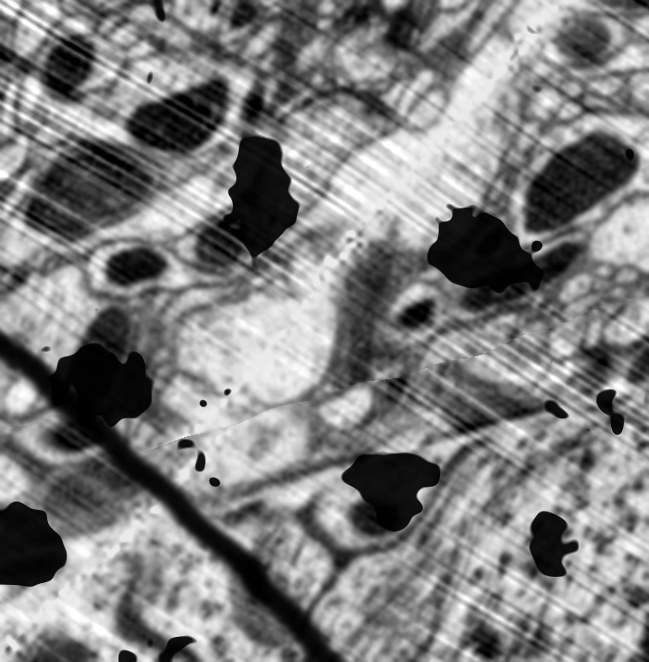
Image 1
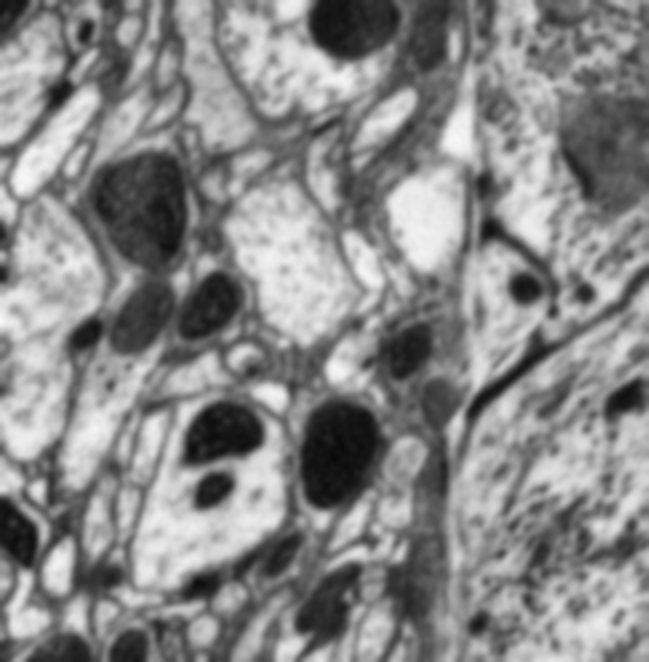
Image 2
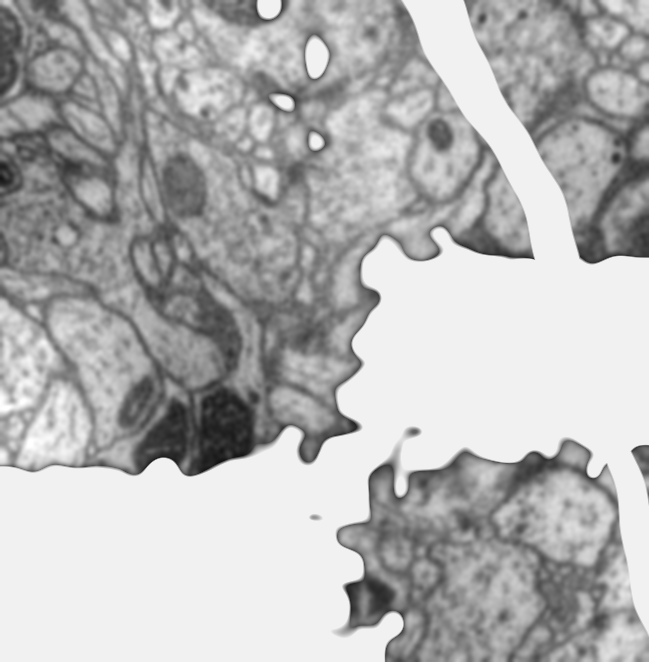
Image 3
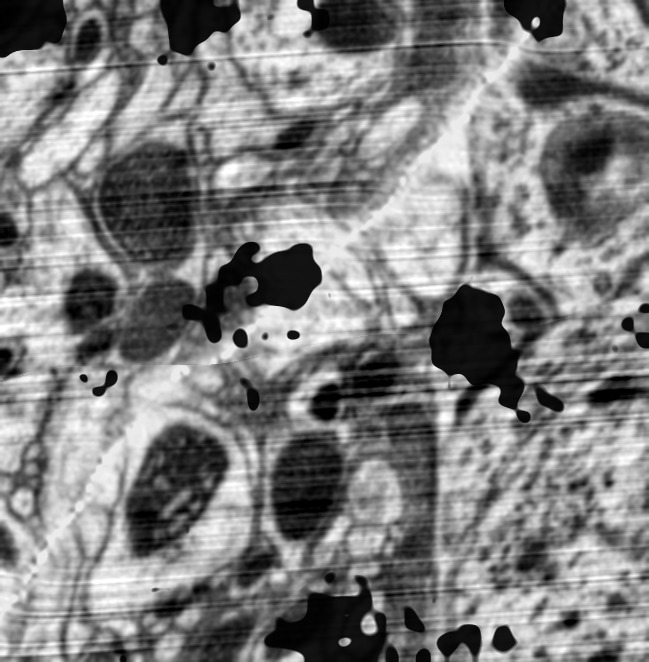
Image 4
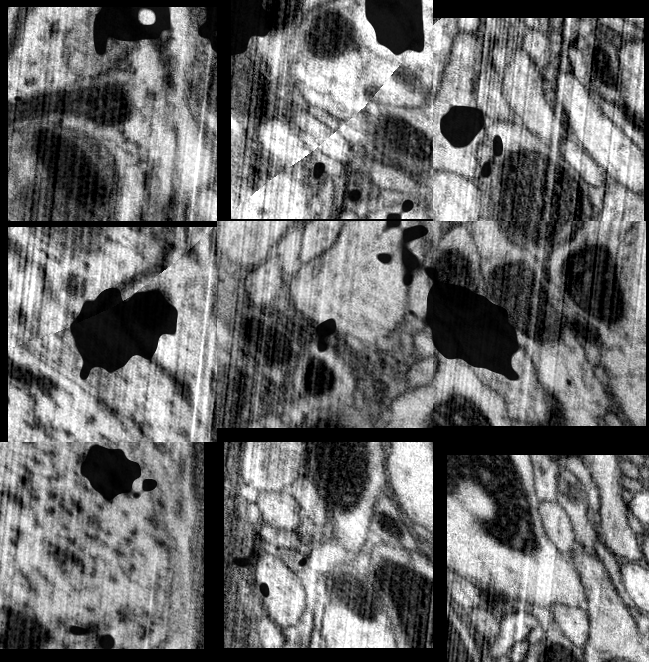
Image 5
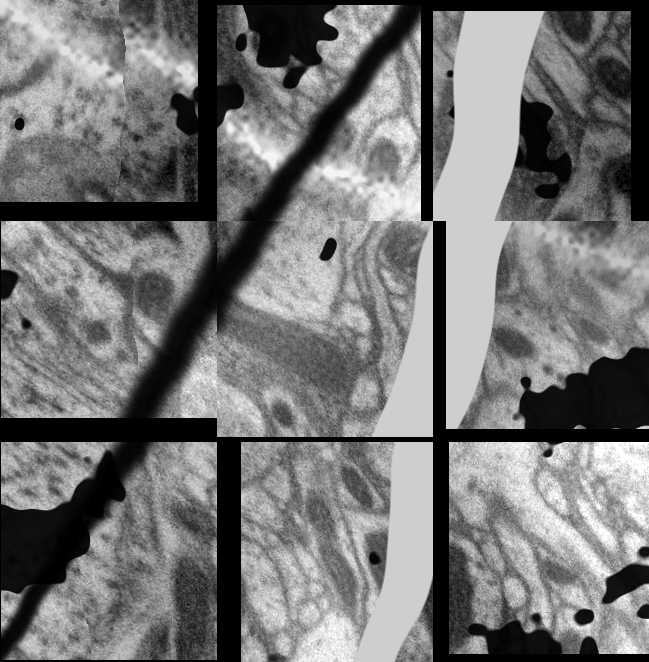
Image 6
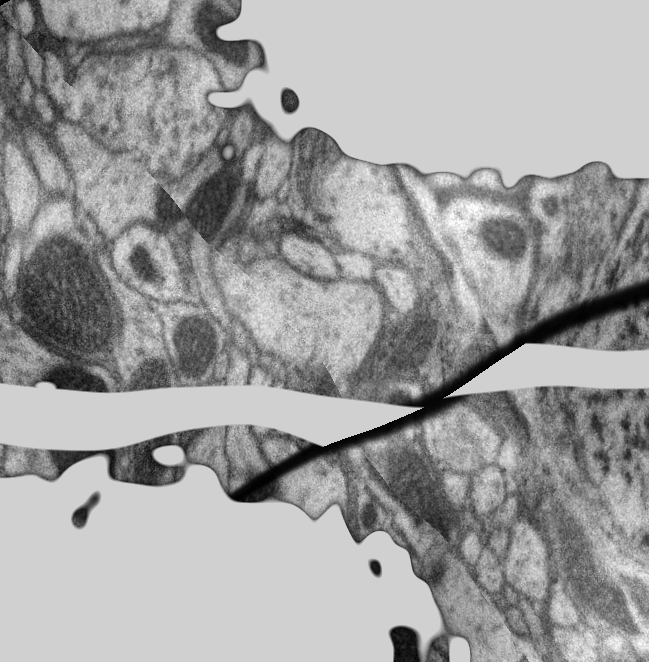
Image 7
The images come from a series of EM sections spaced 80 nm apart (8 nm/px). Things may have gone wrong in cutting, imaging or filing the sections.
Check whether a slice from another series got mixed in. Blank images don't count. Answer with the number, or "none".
3

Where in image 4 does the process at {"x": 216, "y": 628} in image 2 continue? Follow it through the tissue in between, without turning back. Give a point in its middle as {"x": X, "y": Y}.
{"x": 168, "y": 649}

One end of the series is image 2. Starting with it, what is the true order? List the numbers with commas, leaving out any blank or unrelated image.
2, 4, 5, 7, 1, 6

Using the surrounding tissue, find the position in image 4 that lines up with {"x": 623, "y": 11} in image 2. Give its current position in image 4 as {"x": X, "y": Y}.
{"x": 620, "y": 34}

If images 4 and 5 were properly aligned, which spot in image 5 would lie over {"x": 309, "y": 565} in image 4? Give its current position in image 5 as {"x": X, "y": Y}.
{"x": 337, "y": 530}

